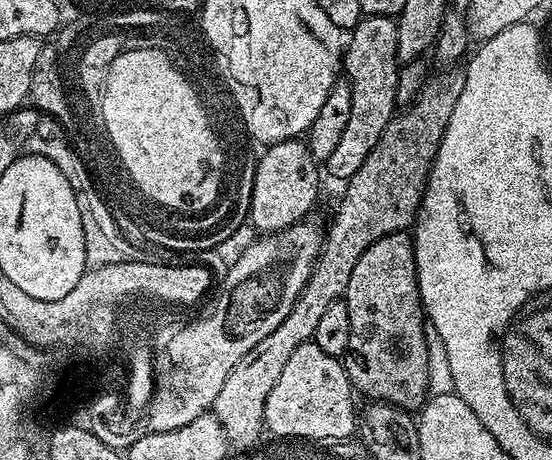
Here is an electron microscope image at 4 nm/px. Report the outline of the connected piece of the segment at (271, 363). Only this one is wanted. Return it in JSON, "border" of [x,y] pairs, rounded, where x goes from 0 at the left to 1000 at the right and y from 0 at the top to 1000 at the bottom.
{"border":[[[804,150],[795,159],[799,163],[784,172],[781,165],[770,178],[748,224],[712,250],[685,315],[670,324],[670,341],[656,350],[656,367],[629,391],[625,407],[630,409],[616,433],[616,452],[601,487],[591,493],[587,528],[580,535],[569,585],[540,654],[533,654],[533,672],[525,672],[518,698],[511,698],[489,733],[475,733],[475,741],[467,741],[467,750],[460,750],[460,759],[431,785],[417,820],[409,820],[409,837],[402,837],[402,854],[395,854],[391,865],[388,904],[400,920],[415,965],[457,963],[469,950],[471,937],[480,935],[478,891],[489,846],[496,846],[533,759],[549,746],[567,743],[569,715],[576,715],[591,670],[605,663],[605,654],[623,650],[634,620],[634,593],[641,593],[649,559],[656,559],[678,524],[716,502],[739,502],[752,487],[793,315],[801,315],[808,272],[815,272],[815,246],[822,246],[822,228],[830,228],[830,211],[837,211],[841,191],[839,152]]]}

